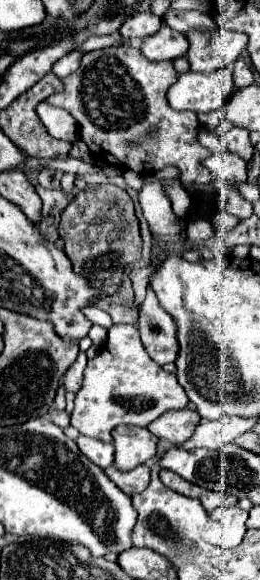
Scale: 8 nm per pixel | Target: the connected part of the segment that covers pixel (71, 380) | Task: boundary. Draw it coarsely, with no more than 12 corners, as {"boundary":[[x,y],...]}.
{"boundary":[[79,351],[77,361],[63,377],[65,391],[79,391],[87,357]]}

